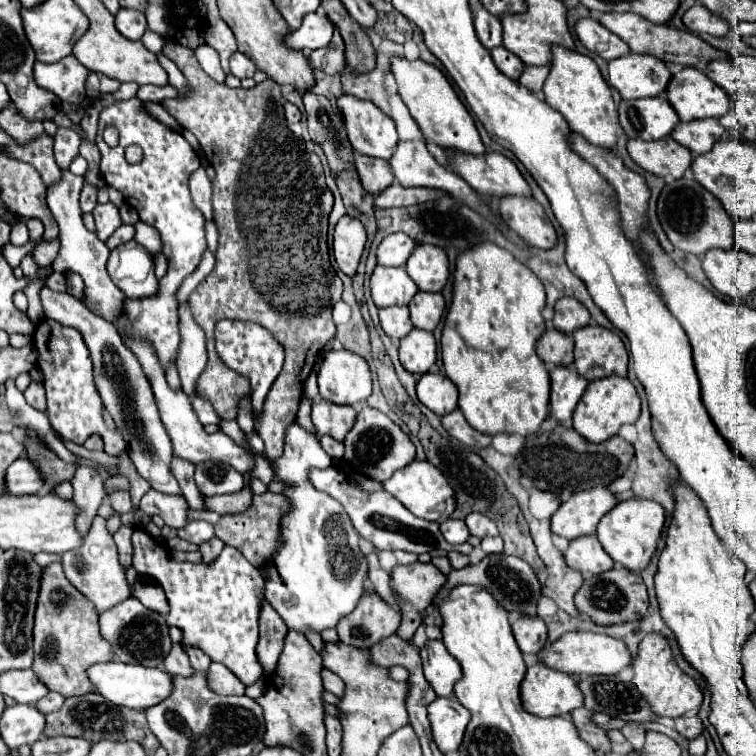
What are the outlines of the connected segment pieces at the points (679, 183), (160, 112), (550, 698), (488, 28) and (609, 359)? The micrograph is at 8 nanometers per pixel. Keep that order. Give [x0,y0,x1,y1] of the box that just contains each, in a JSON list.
[[658,179,736,255],[144,103,178,129],[520,663,582,717],[474,7,502,49],[572,325,628,381]]

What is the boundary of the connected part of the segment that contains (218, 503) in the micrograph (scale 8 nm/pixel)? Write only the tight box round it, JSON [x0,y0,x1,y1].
[204,487,252,515]

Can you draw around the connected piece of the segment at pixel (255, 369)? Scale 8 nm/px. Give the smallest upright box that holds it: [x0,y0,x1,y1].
[214,320,284,415]

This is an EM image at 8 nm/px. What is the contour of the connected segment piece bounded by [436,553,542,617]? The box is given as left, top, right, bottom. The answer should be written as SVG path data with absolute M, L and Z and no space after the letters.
M504 553L502 555L486 555L478 565L468 565L464 569L452 571L446 585L442 587L442 593L438 593L438 597L436 597L436 605L444 599L444 595L454 585L462 585L462 583L476 583L476 585L486 587L506 611L518 611L520 615L536 617L536 603L538 603L538 597L542 595L542 585L538 581L538 577L534 575L532 567L518 557L510 557Z

